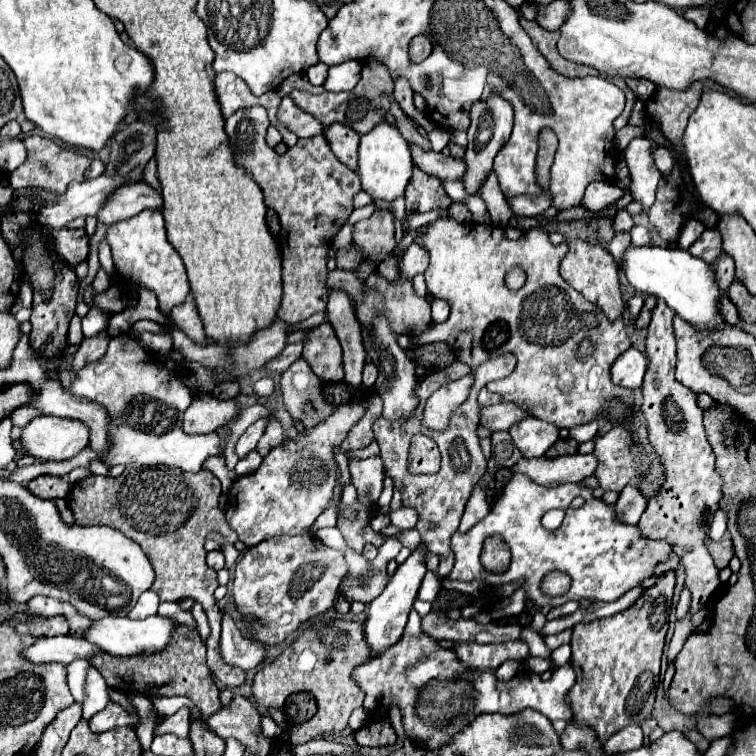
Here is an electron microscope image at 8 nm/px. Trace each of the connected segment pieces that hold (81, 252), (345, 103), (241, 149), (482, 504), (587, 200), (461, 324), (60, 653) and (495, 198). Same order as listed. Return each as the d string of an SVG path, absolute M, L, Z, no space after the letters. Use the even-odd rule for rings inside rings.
M76 228L76 230L52 230L50 232L56 254L68 262L70 266L78 266L80 262L86 262L88 252L90 252L90 238L86 234L84 228Z
M370 60L366 62L364 70L362 70L362 80L356 84L354 90L350 92L342 92L342 94L332 94L332 92L322 92L320 96L308 94L308 92L300 92L300 90L292 90L290 96L294 98L294 102L304 110L314 114L316 118L320 118L320 122L324 126L330 124L350 124L350 128L354 128L358 134L366 134L368 130L372 130L378 122L384 120L388 108L390 108L390 96L394 90L394 80L392 74L388 70L388 66L384 66L382 62Z
M262 106L242 108L234 112L224 126L234 158L240 168L260 186L266 208L272 208L278 218L282 232L278 236L282 252L282 282L284 296L278 310L278 318L290 324L298 324L316 312L326 308L328 292L328 250L334 234L346 224L352 214L352 198L360 192L360 178L348 166L340 164L332 154L326 138L298 139L284 154L278 154L266 144L268 116Z
M476 486L470 500L466 502L466 510L464 510L464 516L460 522L460 530L462 532L470 530L476 522L480 522L488 514L488 510L490 510L490 504L486 500L486 492L480 486Z
M592 182L586 188L586 196L584 196L584 208L590 212L598 212L602 208L606 208L608 204L616 202L622 198L622 189L606 182Z
M438 218L428 226L426 232L422 232L416 238L416 244L430 254L430 266L424 272L428 292L434 298L442 298L450 304L450 318L446 322L432 323L428 332L420 334L418 338L412 338L412 342L416 342L416 344L430 344L430 342L440 342L440 340L448 342L456 350L458 360L466 362L472 372L486 360L498 358L506 352L514 354L518 360L514 372L502 380L488 382L486 388L502 394L502 402L516 402L516 404L528 406L536 418L556 424L558 428L570 430L570 428L588 424L592 420L600 420L610 410L610 402L614 402L614 400L622 402L628 408L634 404L634 390L616 386L610 378L612 362L624 350L630 348L624 320L622 320L622 316L616 320L610 320L604 314L604 310L600 310L596 304L582 298L582 294L578 290L572 290L572 286L568 286L564 282L564 278L560 276L560 262L564 260L564 254L568 252L568 242L554 246L548 240L548 232L542 228L526 230L520 240L506 240L502 234L502 228L496 224L488 224L488 226L474 224L474 222L460 224L450 218ZM516 266L524 270L526 282L520 290L510 290L506 286L506 274ZM496 320L508 322L510 340L504 346L500 346L498 350L488 352L482 348L482 336L484 336L486 328ZM574 328L586 332L584 336L596 338L596 354L590 356L588 364L582 364L582 360L574 356L574 346L582 340L582 334L574 334Z
M72 634L68 636L54 636L54 638L40 638L34 646L30 646L24 656L30 662L62 662L70 664L78 658L92 658L102 650L96 650L90 642L84 642L84 638L76 638Z
M494 170L484 180L484 186L480 188L480 198L488 204L488 210L490 210L490 214L492 214L496 224L500 224L500 226L508 224L512 212L510 212L510 208L506 204L506 198L504 198L502 190L500 190L500 184L498 184L498 178L496 178Z

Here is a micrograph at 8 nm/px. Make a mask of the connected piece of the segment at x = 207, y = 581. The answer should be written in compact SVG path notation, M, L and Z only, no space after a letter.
M128 466L118 478L92 474L76 482L66 500L78 526L114 526L124 536L140 544L156 572L156 580L150 590L154 590L162 602L194 598L202 604L210 622L210 638L206 640L208 666L224 686L238 688L244 684L246 672L224 664L220 658L220 612L214 600L218 580L216 570L206 566L204 548L204 538L210 530L218 530L230 544L238 540L236 532L228 526L224 512L218 508L220 492L220 480L210 470L188 474L170 466Z

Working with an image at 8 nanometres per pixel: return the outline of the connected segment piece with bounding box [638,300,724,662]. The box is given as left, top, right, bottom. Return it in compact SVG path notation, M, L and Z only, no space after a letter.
M658 300L646 336L646 356L650 364L642 382L644 402L640 410L646 420L650 446L656 450L664 466L664 484L650 496L648 506L638 522L638 528L646 538L664 538L672 546L686 548L680 560L686 568L686 586L692 594L692 602L688 614L682 620L676 620L674 636L668 646L668 662L676 658L676 654L682 650L684 640L692 634L692 616L708 602L712 592L720 586L718 568L712 562L706 540L710 540L708 532L712 518L720 508L724 484L720 474L716 474L716 456L706 438L702 422L704 410L698 406L696 394L674 378L676 340L672 332L672 318L674 310L668 308L662 300Z

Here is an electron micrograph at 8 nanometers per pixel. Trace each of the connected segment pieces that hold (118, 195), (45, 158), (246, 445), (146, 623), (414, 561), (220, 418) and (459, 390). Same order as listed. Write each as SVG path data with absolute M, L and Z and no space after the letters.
M140 180L140 182L120 186L106 202L106 206L100 210L100 218L102 222L112 224L136 216L144 208L162 210L162 194L154 190L150 184L146 184L144 180Z
M26 136L24 144L28 148L28 160L22 164L22 168L16 168L10 174L10 186L16 192L20 192L24 188L44 188L44 190L62 194L70 182L82 182L84 180L84 172L90 166L90 158L86 158L74 150L62 148L54 140L42 138L42 136Z
M260 418L260 420L256 420L252 426L248 426L248 430L240 436L240 440L238 440L238 444L236 444L236 454L238 454L240 458L244 458L248 452L252 452L252 450L256 448L256 442L258 442L258 438L264 434L268 422L270 422L268 418Z
M154 614L152 618L144 618L144 620L108 616L108 618L102 618L98 622L92 622L92 628L84 634L84 638L90 640L92 644L100 646L104 652L108 652L112 656L156 654L156 652L164 650L164 646L168 646L168 642L172 640L172 634L176 632L176 626L178 626L176 620L172 620L168 616L158 616L158 614Z
M420 544L400 566L398 570L394 572L394 576L390 578L390 582L386 584L384 592L374 598L370 602L370 608L368 608L368 614L366 614L366 622L364 622L364 628L366 628L366 640L372 648L374 654L382 654L386 648L390 648L392 644L396 644L402 636L402 630L406 626L406 620L408 620L408 614L412 610L412 604L418 596L418 588L422 584L422 578L426 574L426 546Z
M210 394L194 396L192 404L184 412L186 434L210 434L238 416L236 400L220 400Z
M464 376L456 382L450 382L438 388L434 394L430 394L422 412L422 424L428 430L444 432L450 424L452 414L462 406L462 402L466 402L472 382L474 382L474 376Z

